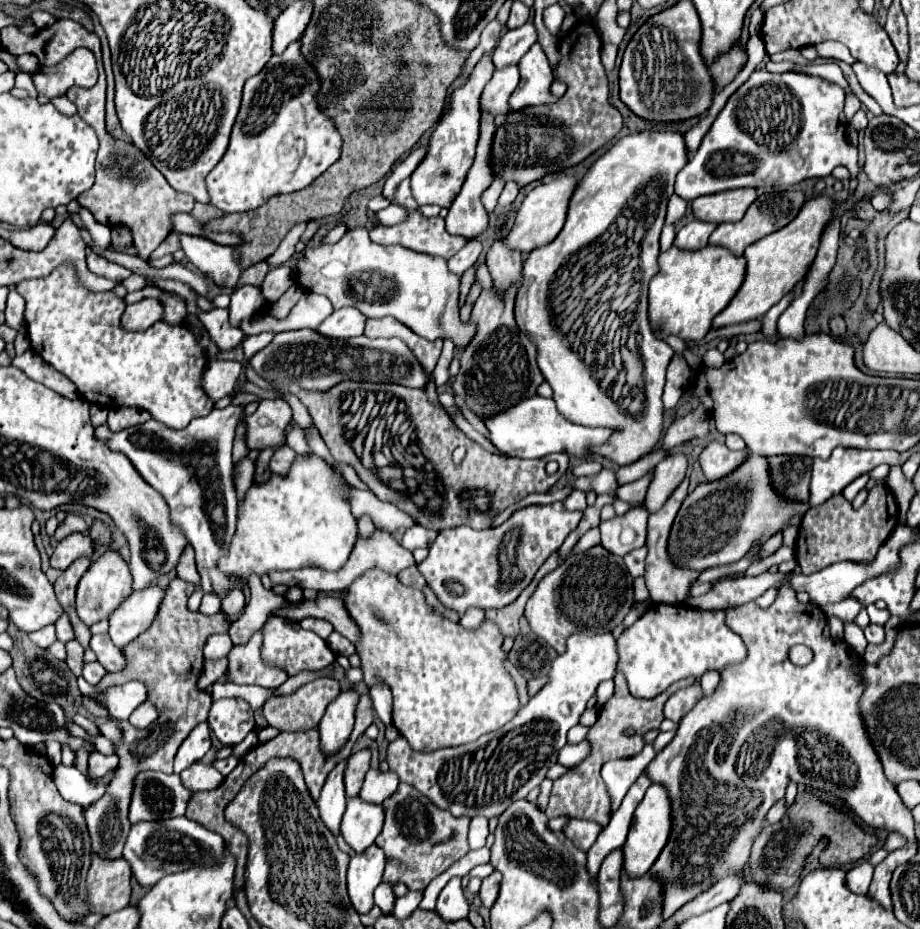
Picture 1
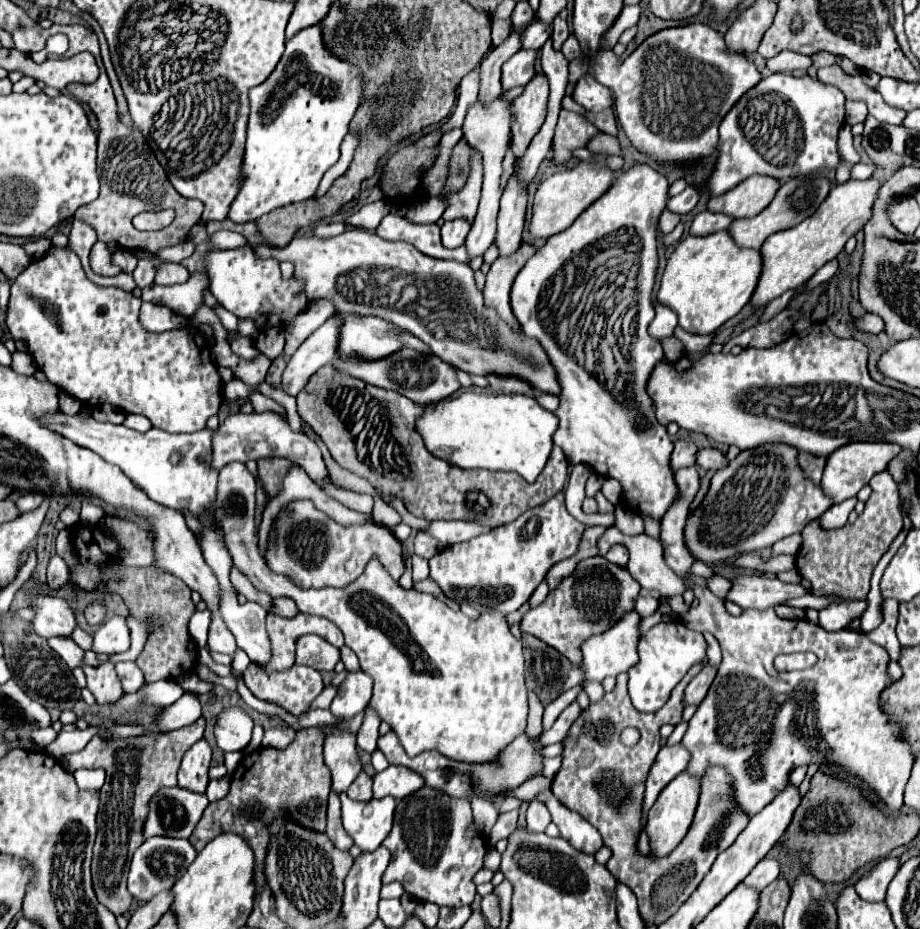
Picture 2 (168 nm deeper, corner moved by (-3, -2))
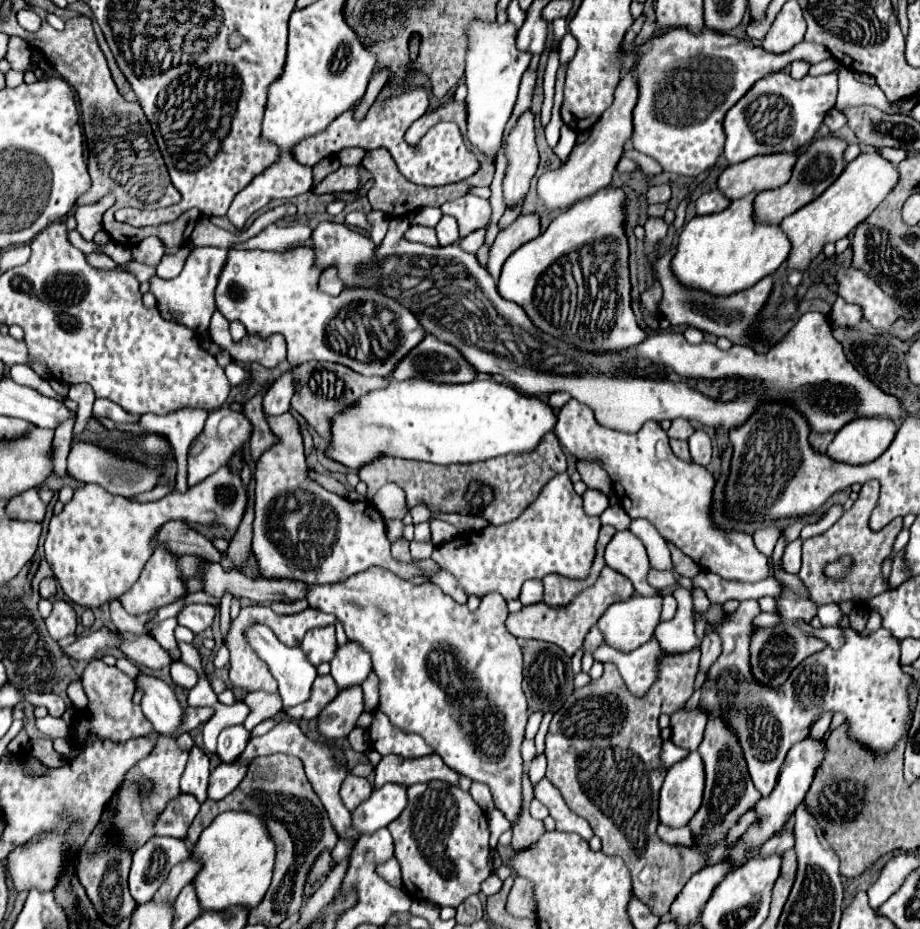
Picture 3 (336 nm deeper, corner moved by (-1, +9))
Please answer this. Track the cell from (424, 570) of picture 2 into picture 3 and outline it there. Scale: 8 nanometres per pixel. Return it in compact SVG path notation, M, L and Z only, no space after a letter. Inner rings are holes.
M411 542L411 556L415 558L415 560L419 560L419 558L429 558L431 556L431 552L433 552L433 544L431 542Z

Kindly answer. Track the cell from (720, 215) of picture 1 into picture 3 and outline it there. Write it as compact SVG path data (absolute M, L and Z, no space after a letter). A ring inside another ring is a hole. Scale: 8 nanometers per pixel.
M777 152L755 156L741 164L731 164L721 172L717 188L729 200L743 198L749 192L763 192L765 188L779 188L791 178L795 160L795 152Z

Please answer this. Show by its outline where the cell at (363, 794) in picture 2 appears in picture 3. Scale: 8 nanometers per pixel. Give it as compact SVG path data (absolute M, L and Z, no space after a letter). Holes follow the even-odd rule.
M349 774L341 786L341 798L345 802L345 808L349 812L353 812L353 808L357 808L359 804L363 804L369 796L371 796L371 784L365 778L357 778L353 774Z

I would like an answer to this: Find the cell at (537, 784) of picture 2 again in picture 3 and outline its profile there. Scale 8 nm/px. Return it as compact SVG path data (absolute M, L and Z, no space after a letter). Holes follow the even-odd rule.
M427 754L423 758L411 758L403 760L399 756L385 756L375 766L375 788L381 788L387 782L397 784L417 784L417 782L431 782L431 780L443 780L449 784L457 784L459 776L457 772L445 768L441 756Z

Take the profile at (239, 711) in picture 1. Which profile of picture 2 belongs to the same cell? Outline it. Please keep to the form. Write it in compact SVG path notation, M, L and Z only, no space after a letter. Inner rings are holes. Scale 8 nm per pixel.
M239 705L225 707L215 723L215 739L223 751L241 751L249 745L253 719Z

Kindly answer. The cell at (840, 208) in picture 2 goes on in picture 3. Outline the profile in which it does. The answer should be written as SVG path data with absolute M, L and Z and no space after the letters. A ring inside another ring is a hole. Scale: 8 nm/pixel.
M879 152L859 154L853 162L847 164L843 174L813 202L805 208L797 210L793 216L781 222L783 232L791 240L791 254L789 254L789 270L805 270L809 262L823 250L825 242L837 242L845 238L861 220L865 220L897 186L899 172L889 160L885 160Z

